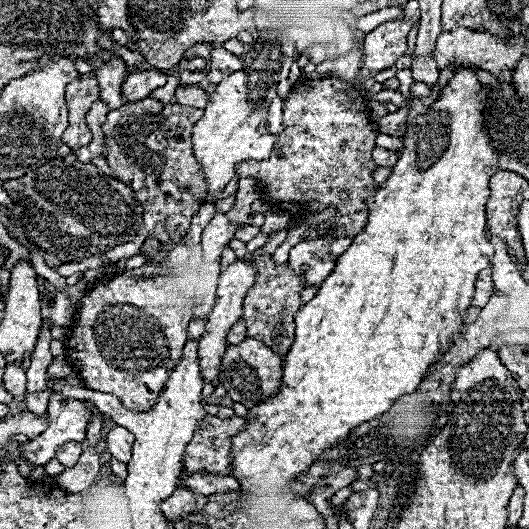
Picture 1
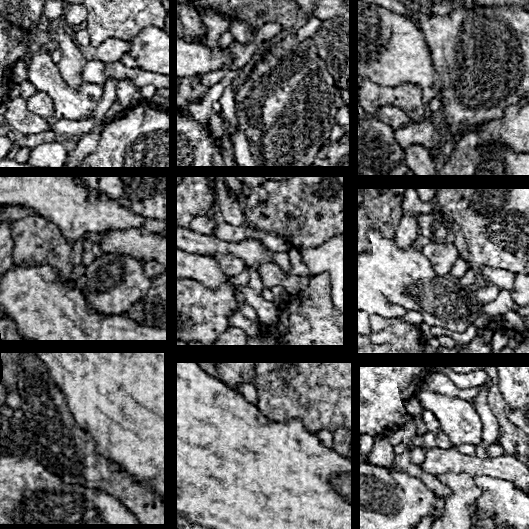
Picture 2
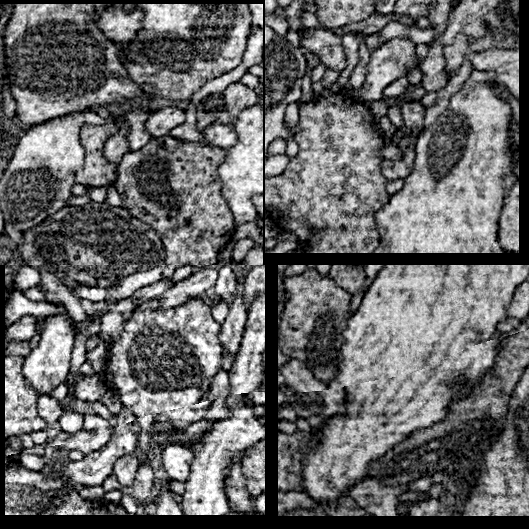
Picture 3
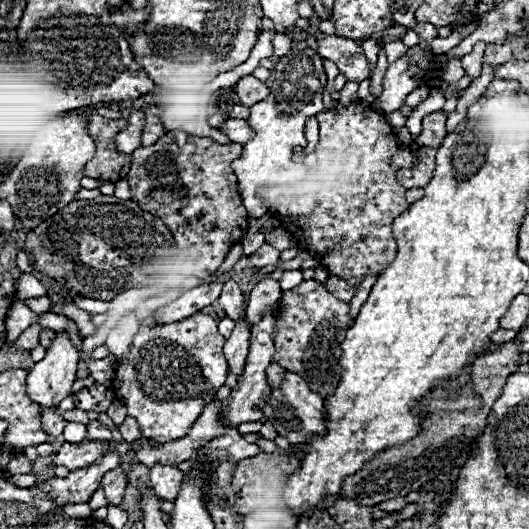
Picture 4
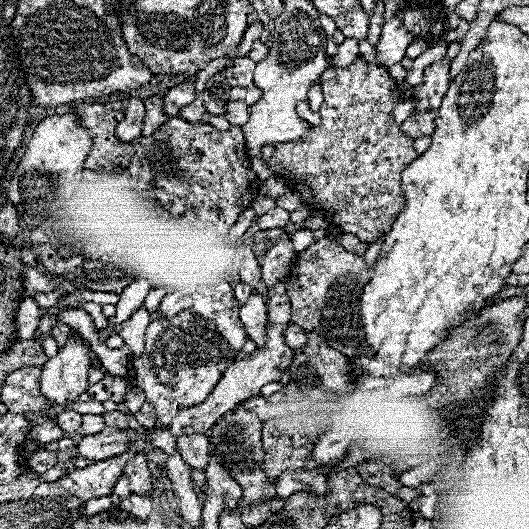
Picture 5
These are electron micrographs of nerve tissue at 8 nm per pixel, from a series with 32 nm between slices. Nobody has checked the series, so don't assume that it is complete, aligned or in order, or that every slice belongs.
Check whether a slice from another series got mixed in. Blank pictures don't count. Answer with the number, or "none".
none

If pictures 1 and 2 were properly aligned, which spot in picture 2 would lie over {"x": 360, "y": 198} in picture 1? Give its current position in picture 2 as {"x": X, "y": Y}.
{"x": 300, "y": 416}

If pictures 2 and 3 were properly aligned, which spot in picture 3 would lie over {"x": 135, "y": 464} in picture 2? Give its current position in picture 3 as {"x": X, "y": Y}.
{"x": 485, "y": 358}

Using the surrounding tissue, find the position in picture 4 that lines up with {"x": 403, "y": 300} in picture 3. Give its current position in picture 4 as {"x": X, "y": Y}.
{"x": 399, "y": 311}

